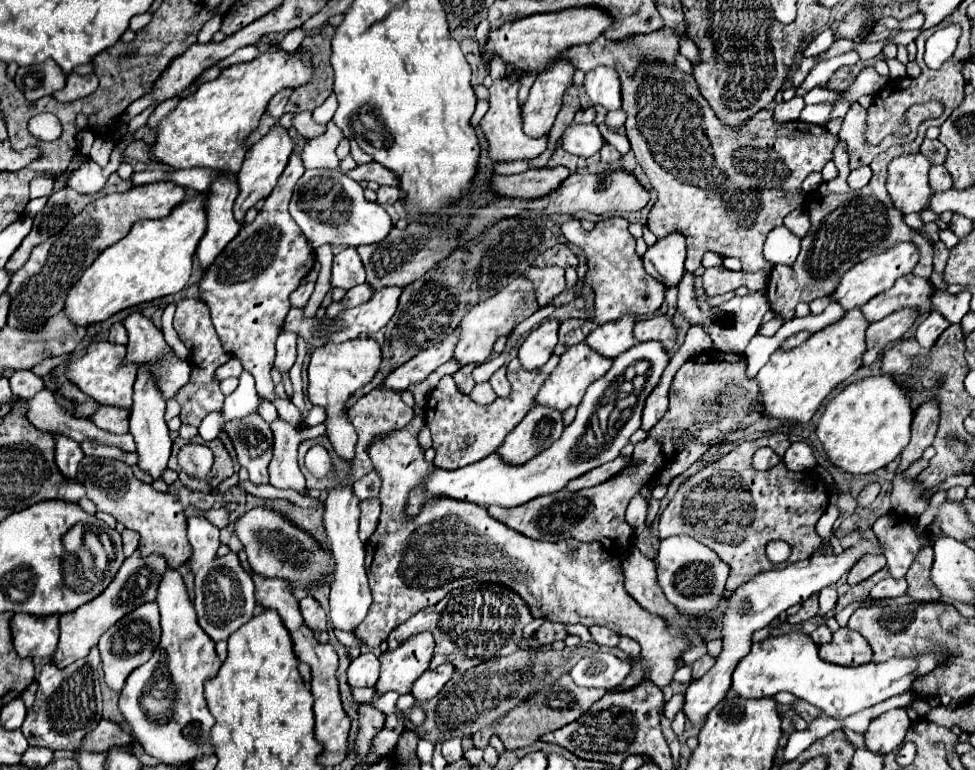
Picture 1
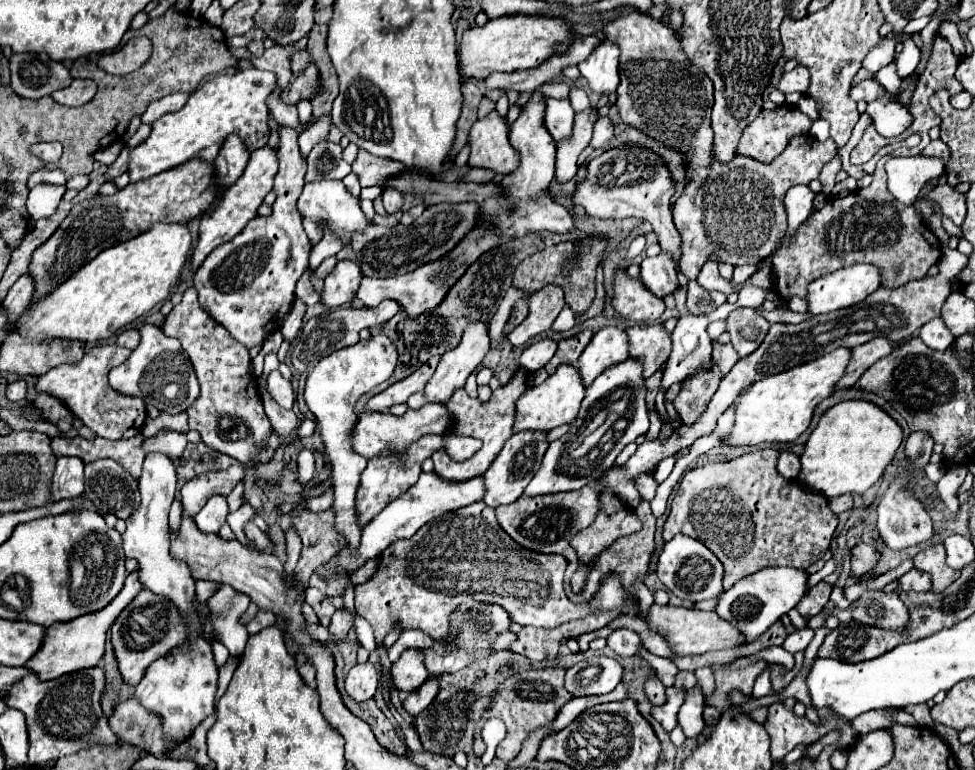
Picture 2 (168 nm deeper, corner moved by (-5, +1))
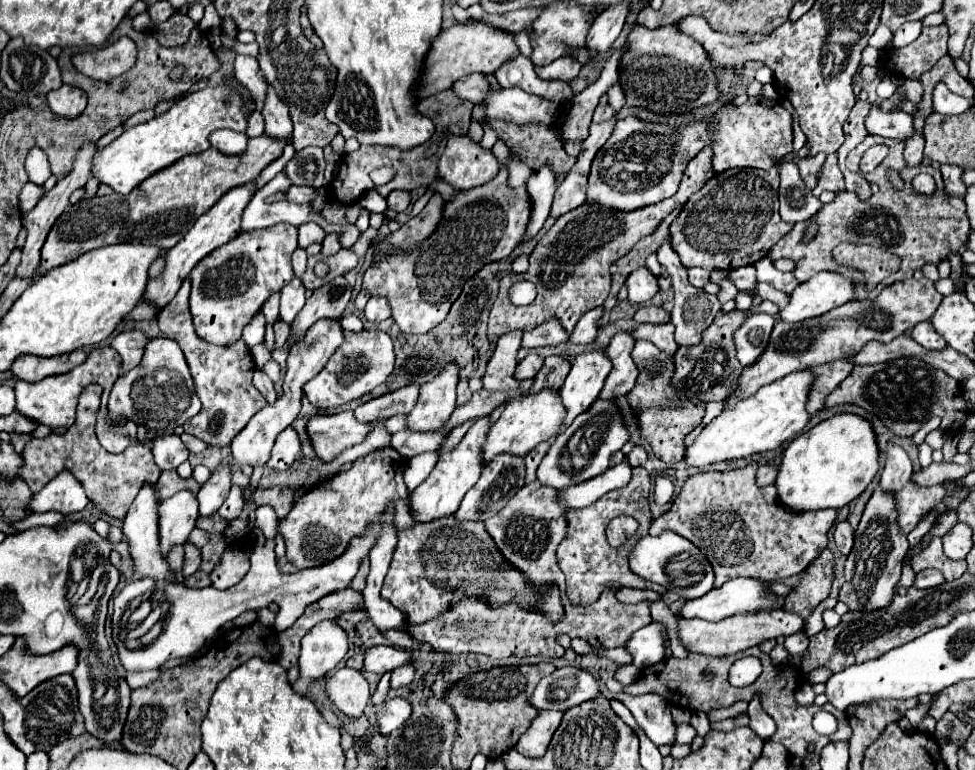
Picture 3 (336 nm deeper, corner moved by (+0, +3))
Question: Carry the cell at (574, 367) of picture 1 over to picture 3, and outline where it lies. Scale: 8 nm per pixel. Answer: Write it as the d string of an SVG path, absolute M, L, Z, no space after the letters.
M537 393L537 395L525 395L521 399L513 399L505 405L501 417L491 425L487 439L481 447L483 453L483 467L493 461L495 455L509 453L517 457L525 457L529 451L533 451L541 441L549 441L555 437L561 425L561 417L565 417L565 409L561 409L561 397L559 393Z

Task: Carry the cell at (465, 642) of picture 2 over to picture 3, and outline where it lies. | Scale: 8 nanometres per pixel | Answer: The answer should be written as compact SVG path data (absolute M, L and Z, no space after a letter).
M373 645L365 653L363 671L383 675L387 671L393 671L395 667L405 665L405 663L411 663L409 651L397 651L397 649L387 647L387 645Z

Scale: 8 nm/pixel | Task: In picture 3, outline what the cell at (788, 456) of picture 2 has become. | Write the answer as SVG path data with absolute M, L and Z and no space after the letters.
M761 465L757 469L757 487L773 485L775 477L777 477L777 467L773 467L773 465Z

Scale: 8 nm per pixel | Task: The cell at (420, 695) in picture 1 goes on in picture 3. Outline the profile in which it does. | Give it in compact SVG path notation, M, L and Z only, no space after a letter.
M389 699L383 703L383 707L377 711L377 725L381 735L389 735L391 731L399 729L405 723L405 717L409 717L409 703L405 699Z

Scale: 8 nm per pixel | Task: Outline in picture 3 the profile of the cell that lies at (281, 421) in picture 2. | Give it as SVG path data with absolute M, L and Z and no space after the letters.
M255 369L253 383L255 383L255 387L265 395L265 399L267 399L267 403L269 403L269 405L271 405L271 403L275 403L277 395L275 395L275 389L273 389L273 381L271 381L271 379L261 371L261 369Z

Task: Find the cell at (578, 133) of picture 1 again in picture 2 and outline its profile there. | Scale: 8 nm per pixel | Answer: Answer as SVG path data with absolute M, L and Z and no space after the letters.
M548 99L546 101L546 127L550 135L556 139L556 143L562 143L572 137L574 133L574 117L576 113L572 111L570 101L558 101L558 99Z

